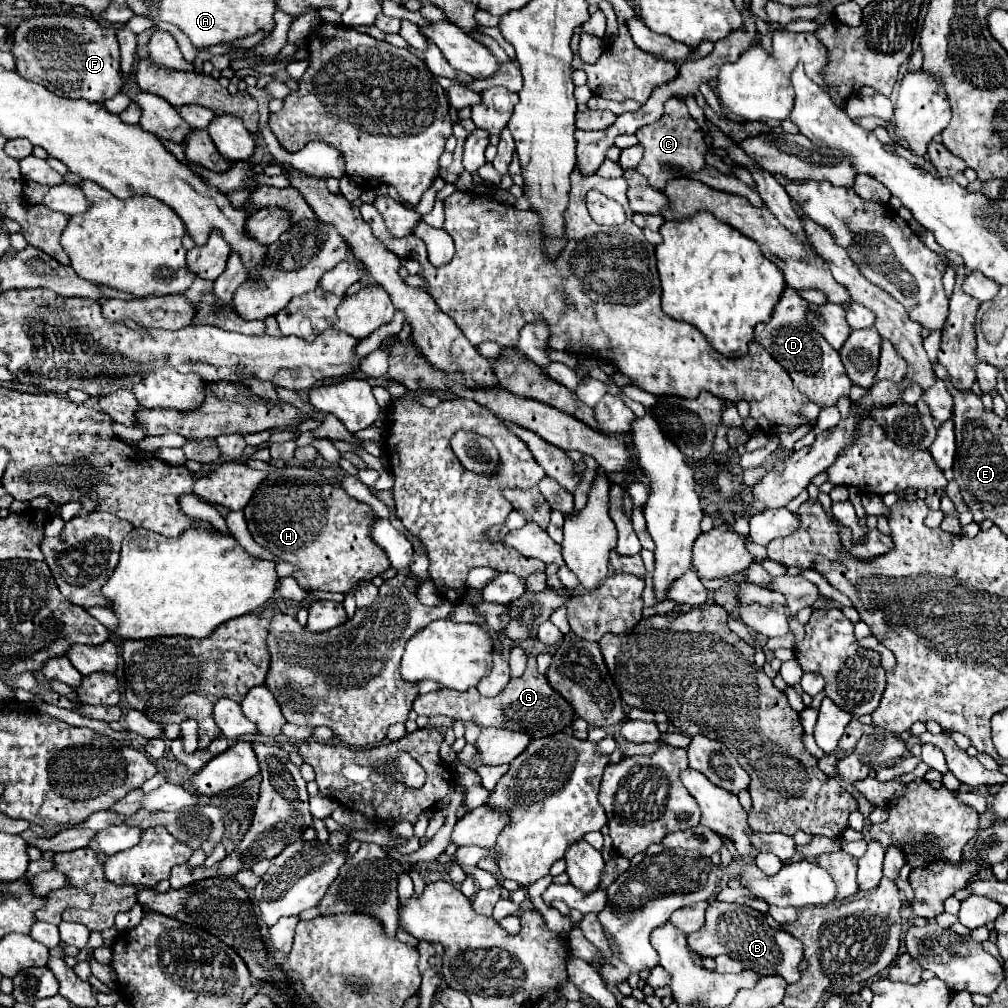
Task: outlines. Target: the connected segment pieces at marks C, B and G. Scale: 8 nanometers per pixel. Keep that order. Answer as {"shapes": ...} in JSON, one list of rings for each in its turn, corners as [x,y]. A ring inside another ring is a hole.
{"shapes":[[[[670,98],[664,106],[664,116],[650,126],[642,126],[636,132],[640,146],[644,148],[644,158],[638,164],[638,172],[648,180],[648,184],[656,190],[664,190],[664,186],[680,176],[698,172],[706,168],[706,144],[704,134],[696,120],[690,116],[686,104],[678,98]],[[684,170],[684,172],[682,172]]],[[[714,900],[706,910],[704,926],[688,936],[688,944],[690,950],[700,958],[716,958],[720,954],[726,954],[738,960],[744,970],[752,970],[758,976],[782,976],[788,984],[800,980],[798,966],[802,962],[802,942],[788,932],[772,928],[766,916],[750,906]]],[[[534,654],[528,656],[524,674],[518,678],[512,678],[508,682],[508,686],[494,698],[482,696],[476,688],[468,688],[464,692],[440,688],[436,692],[418,696],[412,704],[412,710],[416,710],[418,716],[428,716],[428,718],[442,714],[452,720],[462,720],[462,722],[470,720],[482,728],[498,726],[498,728],[506,728],[512,732],[526,732],[532,740],[546,738],[546,736],[552,736],[562,730],[570,730],[572,722],[576,720],[576,712],[570,706],[570,702],[564,700],[562,694],[558,694],[554,688],[550,688],[548,678],[536,670]]]]}

